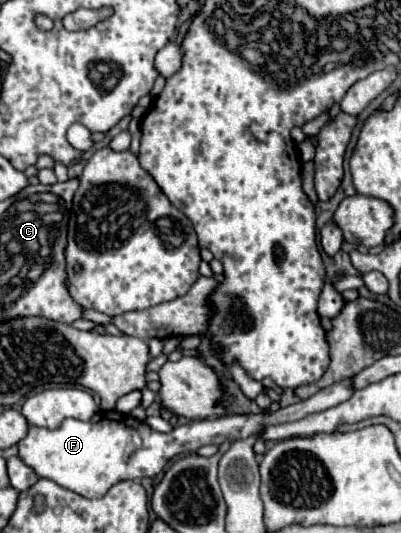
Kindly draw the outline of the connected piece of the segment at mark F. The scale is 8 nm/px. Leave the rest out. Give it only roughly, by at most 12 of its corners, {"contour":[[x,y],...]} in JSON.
{"contour":[[349,381],[275,413],[153,431],[119,411],[29,427],[19,457],[83,497],[155,477],[175,455],[347,401]]}

